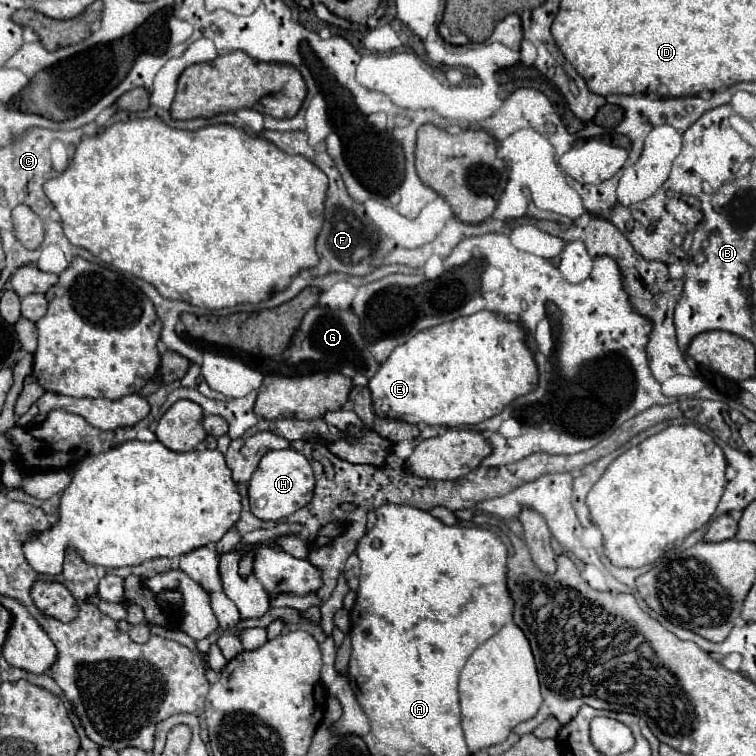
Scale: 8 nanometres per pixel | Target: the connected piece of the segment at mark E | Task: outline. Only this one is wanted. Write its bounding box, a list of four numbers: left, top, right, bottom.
[368,311,538,427]

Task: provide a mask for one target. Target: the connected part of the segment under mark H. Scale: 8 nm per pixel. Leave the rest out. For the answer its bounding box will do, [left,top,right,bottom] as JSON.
[248,449,314,521]

